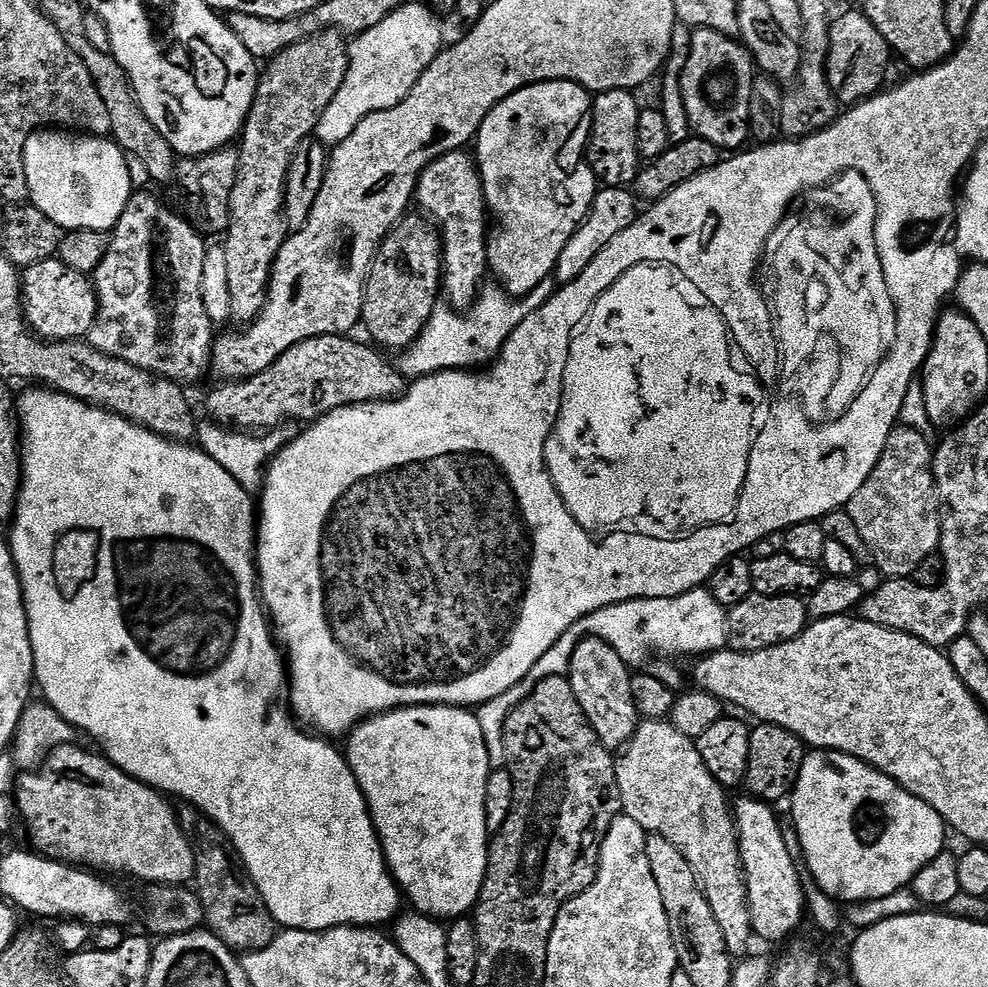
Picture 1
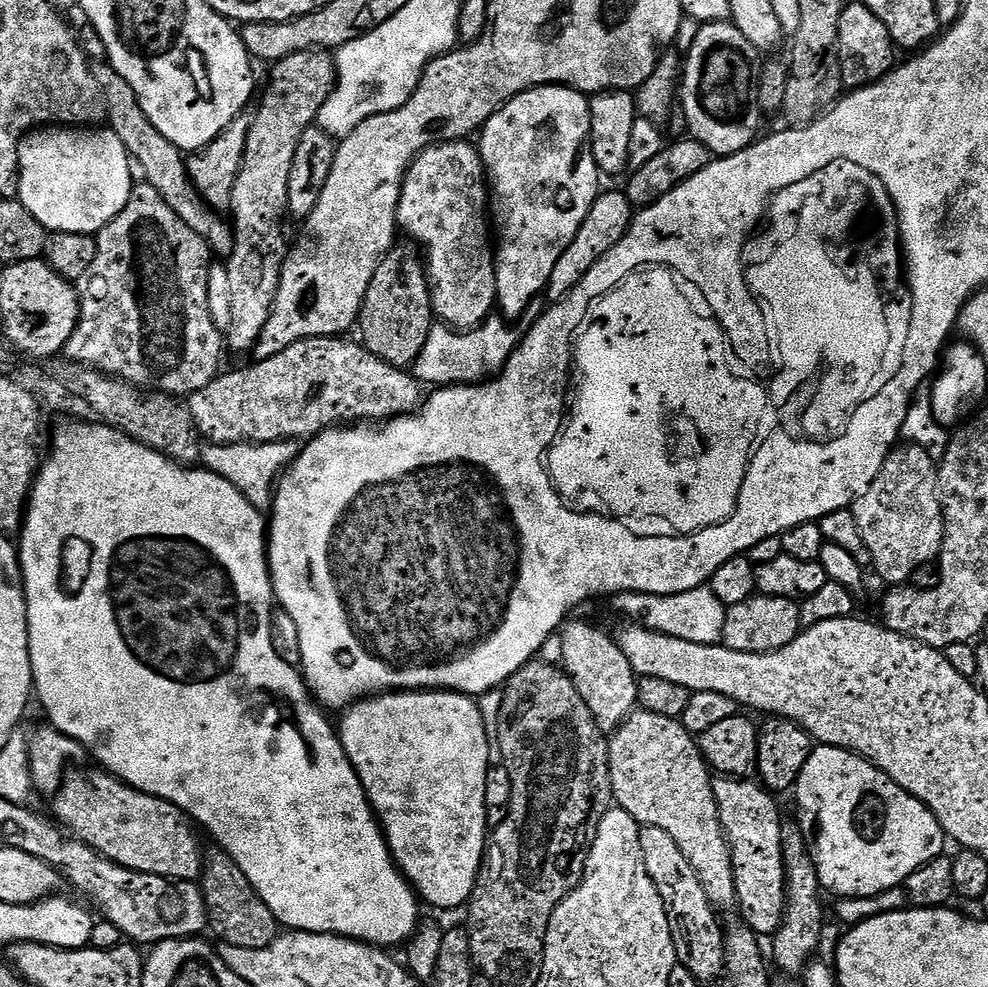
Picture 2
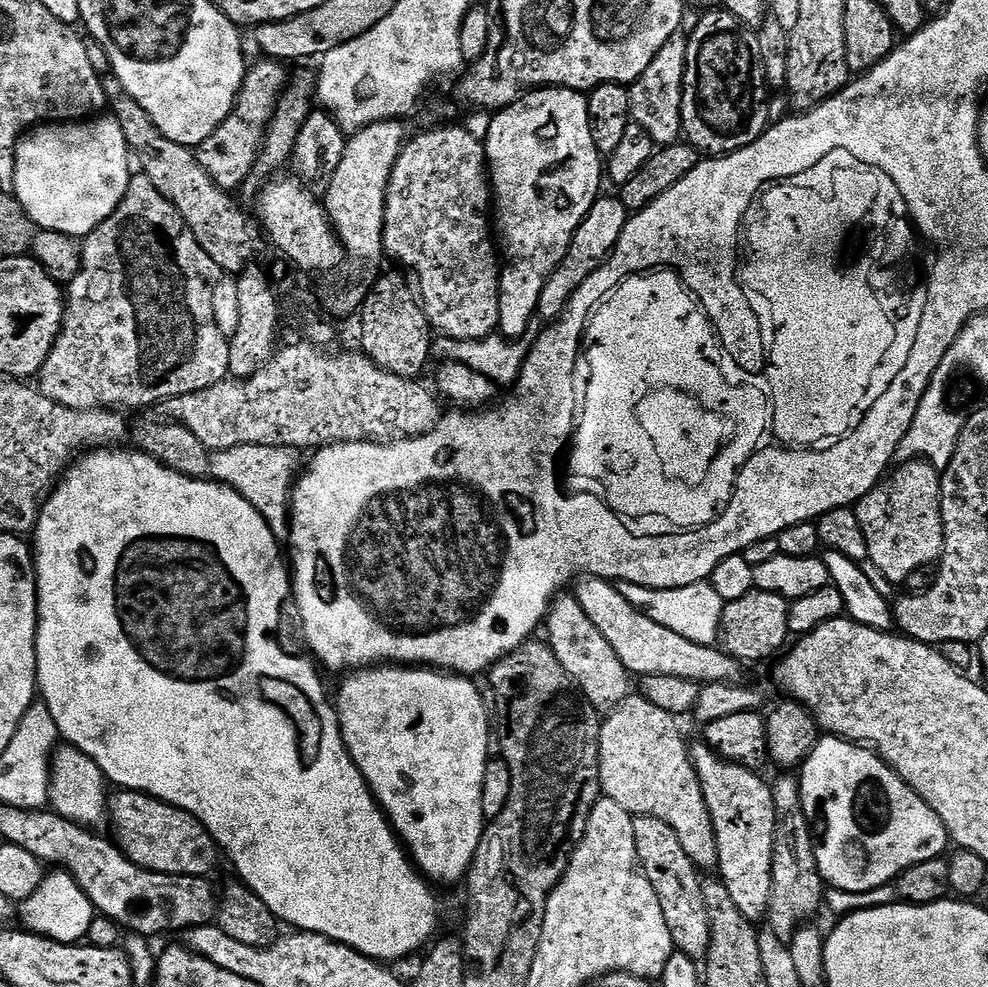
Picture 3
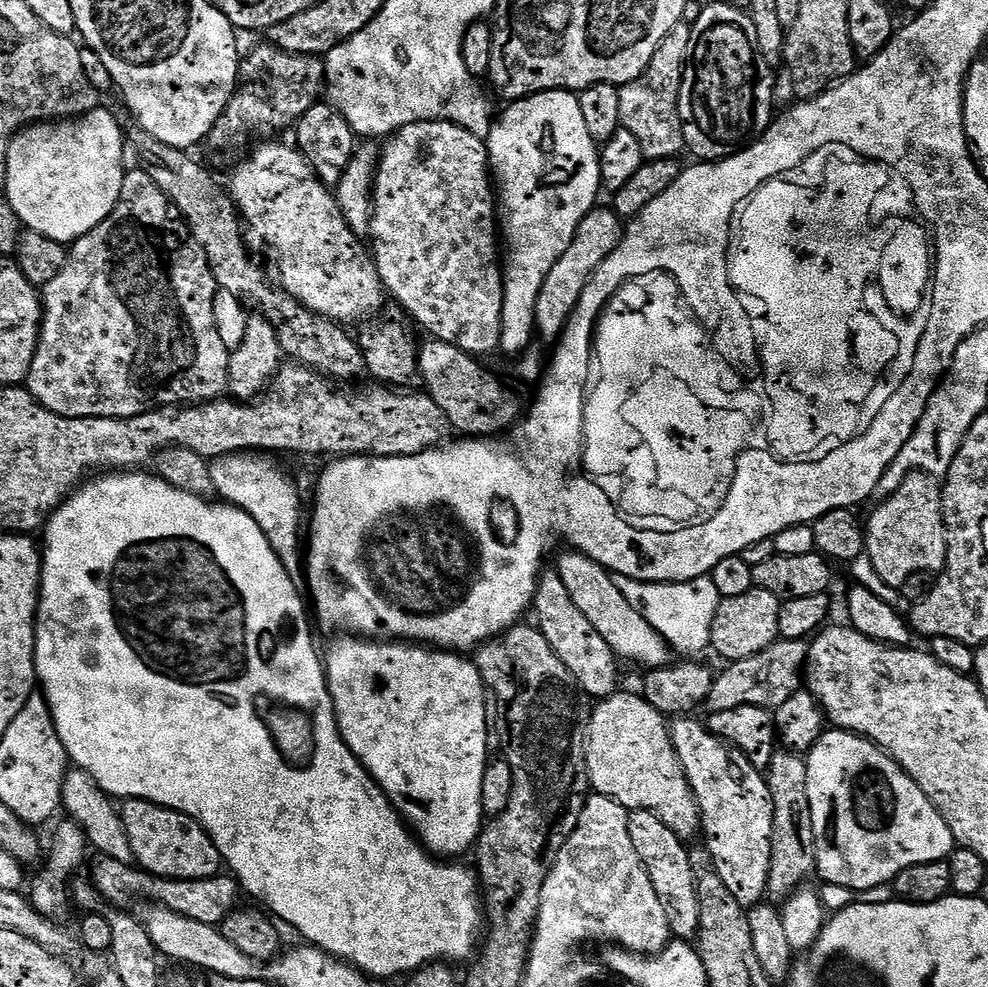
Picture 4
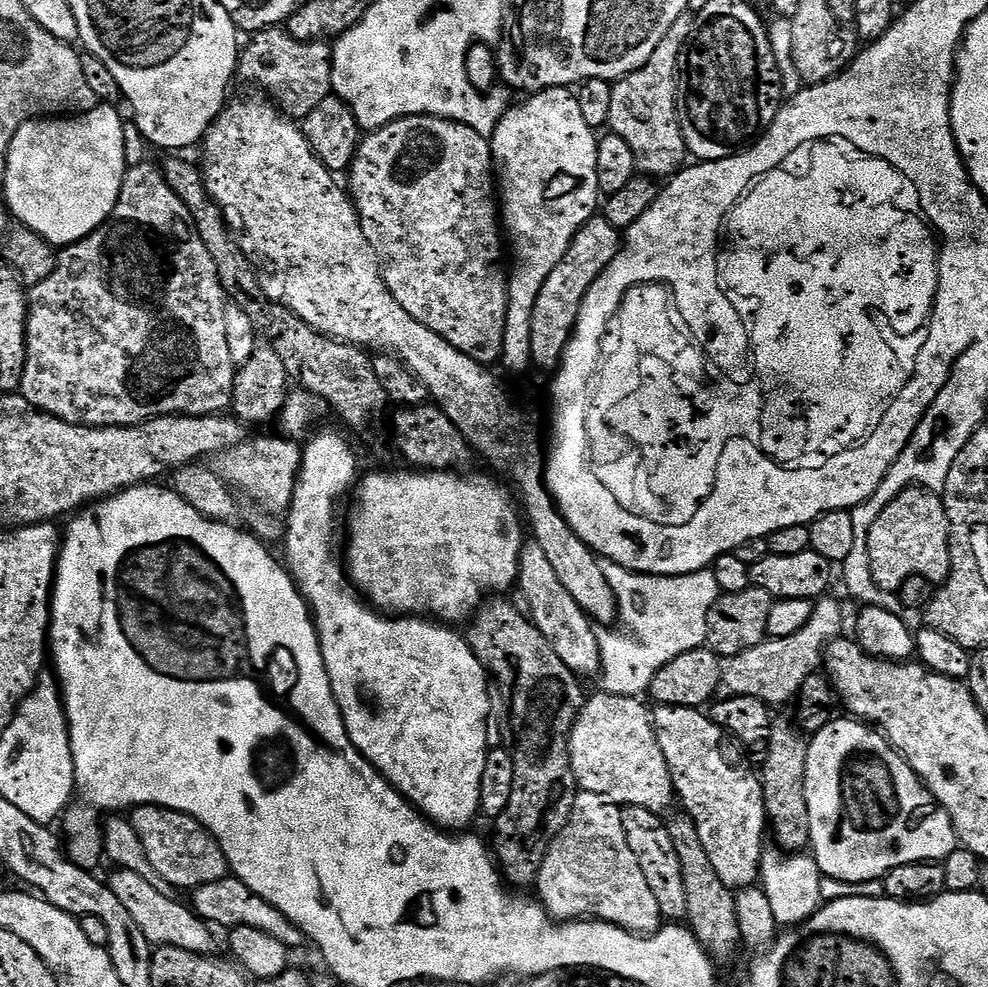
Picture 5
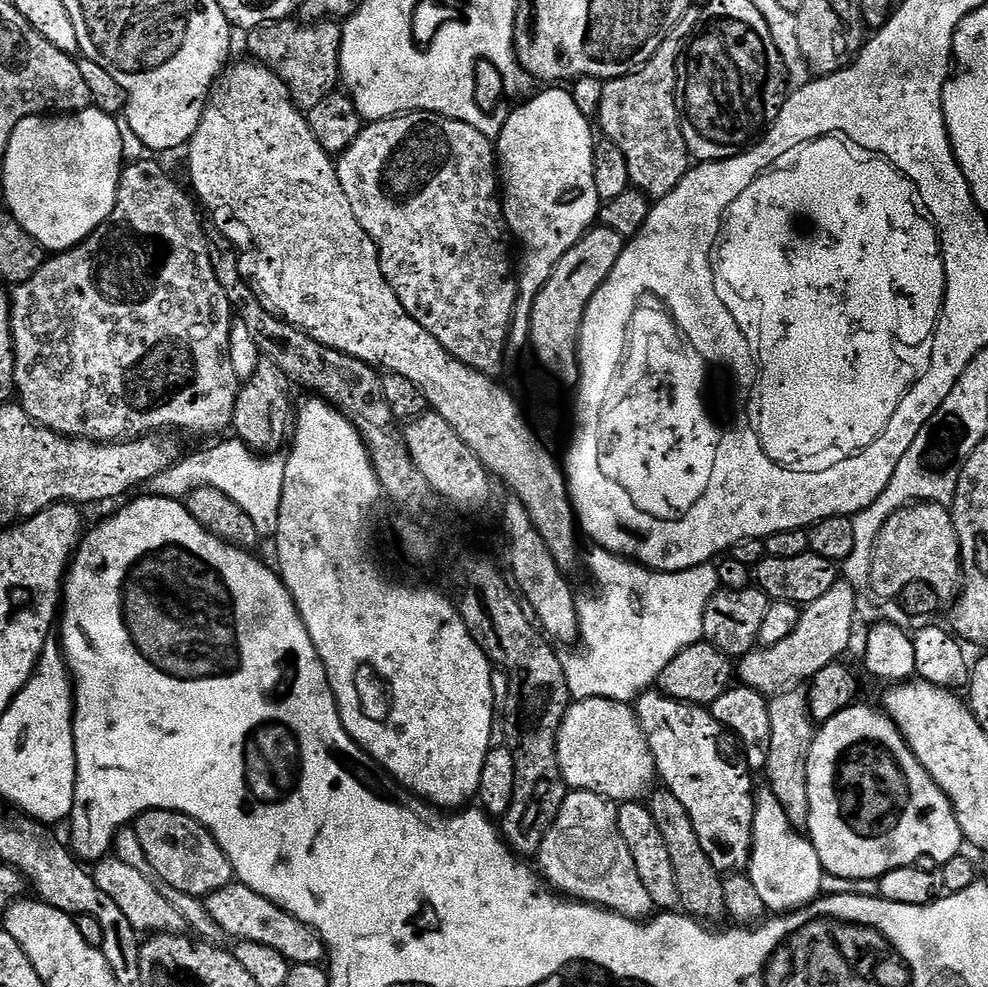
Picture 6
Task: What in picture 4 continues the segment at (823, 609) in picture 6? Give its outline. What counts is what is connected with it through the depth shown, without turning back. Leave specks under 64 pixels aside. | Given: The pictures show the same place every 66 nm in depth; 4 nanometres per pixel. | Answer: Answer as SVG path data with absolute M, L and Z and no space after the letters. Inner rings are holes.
M777 640L762 654L754 658L734 660L727 665L724 673L712 682L706 705L708 712L734 710L734 706L754 706L774 710L802 688L802 673L806 668L809 645L802 640Z

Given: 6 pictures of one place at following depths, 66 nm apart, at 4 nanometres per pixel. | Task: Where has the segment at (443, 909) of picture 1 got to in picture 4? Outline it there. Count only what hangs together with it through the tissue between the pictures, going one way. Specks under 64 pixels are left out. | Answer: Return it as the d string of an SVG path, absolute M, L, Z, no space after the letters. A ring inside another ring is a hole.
M344 634L333 640L336 641L333 642L328 656L326 652L326 675L332 705L336 711L336 725L340 728L340 736L346 742L346 746L354 754L354 758L358 758L361 766L376 779L377 786L384 791L386 798L404 817L409 829L415 833L431 855L437 858L460 858L463 852L471 853L486 824L482 810L482 774L490 759L486 746L486 689L484 679L481 678L475 663L467 655L457 654L452 650L421 646L415 642L381 642L361 638L355 634Z

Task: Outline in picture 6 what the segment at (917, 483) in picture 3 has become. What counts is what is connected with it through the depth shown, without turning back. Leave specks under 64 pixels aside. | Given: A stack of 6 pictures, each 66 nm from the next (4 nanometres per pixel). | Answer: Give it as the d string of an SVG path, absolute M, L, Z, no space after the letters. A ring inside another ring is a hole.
M917 502L899 508L896 513L884 523L876 539L872 551L872 565L870 566L870 592L873 597L880 600L895 600L900 592L910 582L926 582L934 586L941 601L948 602L961 591L962 565L960 563L960 543L956 527L952 521L951 511L943 504L925 504Z

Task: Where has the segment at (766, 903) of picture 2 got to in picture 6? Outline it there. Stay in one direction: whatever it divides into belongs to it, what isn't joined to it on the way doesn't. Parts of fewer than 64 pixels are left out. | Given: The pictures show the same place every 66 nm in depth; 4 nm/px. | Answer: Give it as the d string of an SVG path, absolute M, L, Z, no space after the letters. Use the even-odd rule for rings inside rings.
M659 690L641 692L634 707L648 736L659 779L686 806L706 858L714 862L721 874L747 869L752 857L753 773L737 741L724 731L707 707L683 704Z

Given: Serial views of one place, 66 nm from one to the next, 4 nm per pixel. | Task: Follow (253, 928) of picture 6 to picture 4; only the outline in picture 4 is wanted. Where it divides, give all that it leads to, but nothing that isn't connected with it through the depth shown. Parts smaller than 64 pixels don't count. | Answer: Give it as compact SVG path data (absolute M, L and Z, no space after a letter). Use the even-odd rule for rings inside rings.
M100 856L97 864L92 868L91 883L95 884L101 896L113 906L132 906L135 900L144 900L161 904L174 914L182 914L186 918L194 918L194 922L206 922L217 926L223 924L224 919L231 912L237 911L241 903L242 889L235 876L231 874L221 874L210 878L198 878L197 880L171 880L161 876L151 876L139 866L123 864L109 856ZM128 876L136 880L132 884L132 889L127 892L124 887L128 884Z

